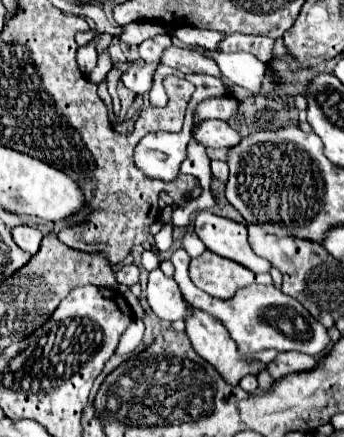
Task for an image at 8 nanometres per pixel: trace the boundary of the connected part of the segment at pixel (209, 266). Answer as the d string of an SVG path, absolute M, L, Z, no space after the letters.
M210 250L190 262L192 282L214 298L228 300L248 284L272 284L270 274L254 274Z

